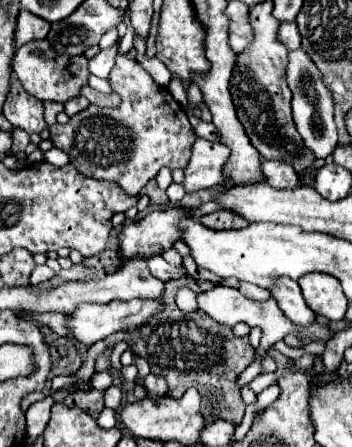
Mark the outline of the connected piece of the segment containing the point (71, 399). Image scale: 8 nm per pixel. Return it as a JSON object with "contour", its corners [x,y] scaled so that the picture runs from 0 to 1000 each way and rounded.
{"contour":[[[295,872],[205,877],[188,886],[182,899],[188,899],[188,908],[227,908],[261,935],[278,935],[278,926],[295,917]]]}

